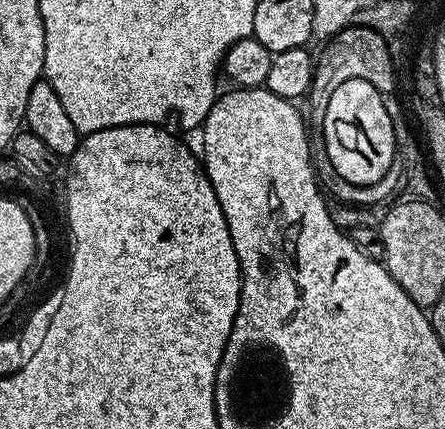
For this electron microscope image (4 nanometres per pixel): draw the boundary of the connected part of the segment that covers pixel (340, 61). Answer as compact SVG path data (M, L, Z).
M352 25L332 36L322 47L324 48L320 55L317 55L315 59L314 79L311 82L311 90L307 94L309 113L307 112L305 117L311 164L316 173L323 173L325 171L327 177L333 177L335 174L329 173L329 171L333 170L333 165L329 161L328 149L323 135L324 117L334 90L339 85L343 85L345 81L353 78L369 82L380 93L385 109L388 110L389 119L393 121L396 150L402 152L407 146L410 146L411 141L408 137L409 129L405 113L400 101L397 99L395 65L391 55L392 48L390 44L385 42L384 38L375 30Z

